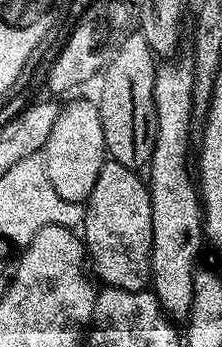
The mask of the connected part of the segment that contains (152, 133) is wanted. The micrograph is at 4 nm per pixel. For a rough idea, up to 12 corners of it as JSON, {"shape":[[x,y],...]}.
{"shape":[[132,32],[102,73],[107,155],[143,169],[154,154],[158,57]]}

